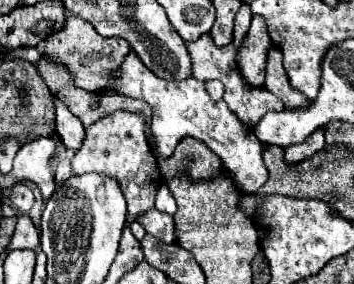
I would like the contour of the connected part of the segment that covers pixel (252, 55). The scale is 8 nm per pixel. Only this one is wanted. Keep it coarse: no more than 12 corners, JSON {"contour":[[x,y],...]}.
{"contour":[[253,16],[237,52],[237,68],[253,88],[265,82],[271,40],[263,18]]}

